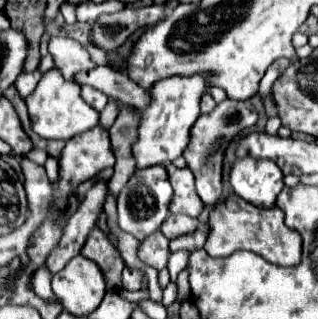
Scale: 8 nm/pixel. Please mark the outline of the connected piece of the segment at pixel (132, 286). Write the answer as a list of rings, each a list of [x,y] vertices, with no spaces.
[[[126,266],[122,272],[122,288],[124,290],[140,290],[144,284],[146,274],[140,268],[130,268]]]

